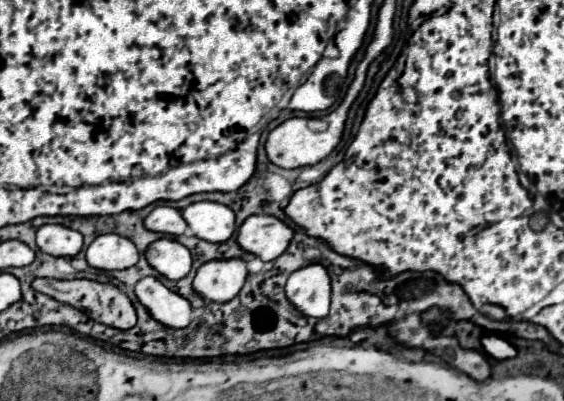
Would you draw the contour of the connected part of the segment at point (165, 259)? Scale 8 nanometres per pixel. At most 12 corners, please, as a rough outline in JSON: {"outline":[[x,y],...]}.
{"outline":[[159,238],[145,250],[165,278],[191,270],[191,252],[175,238]]}

